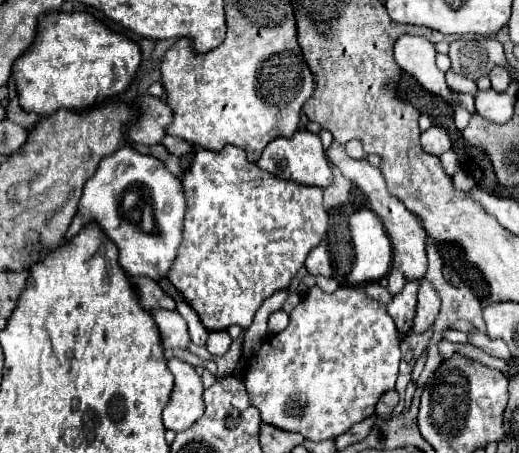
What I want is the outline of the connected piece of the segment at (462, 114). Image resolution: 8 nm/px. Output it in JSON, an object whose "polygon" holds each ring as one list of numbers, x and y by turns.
{"polygon":[[413,35,399,37,395,43,395,61,403,71,413,75,429,93,441,97,453,107,457,129,463,129,469,123,471,113,459,105,459,101,453,97,453,89,445,83,445,73,437,69,435,47,429,39]]}

